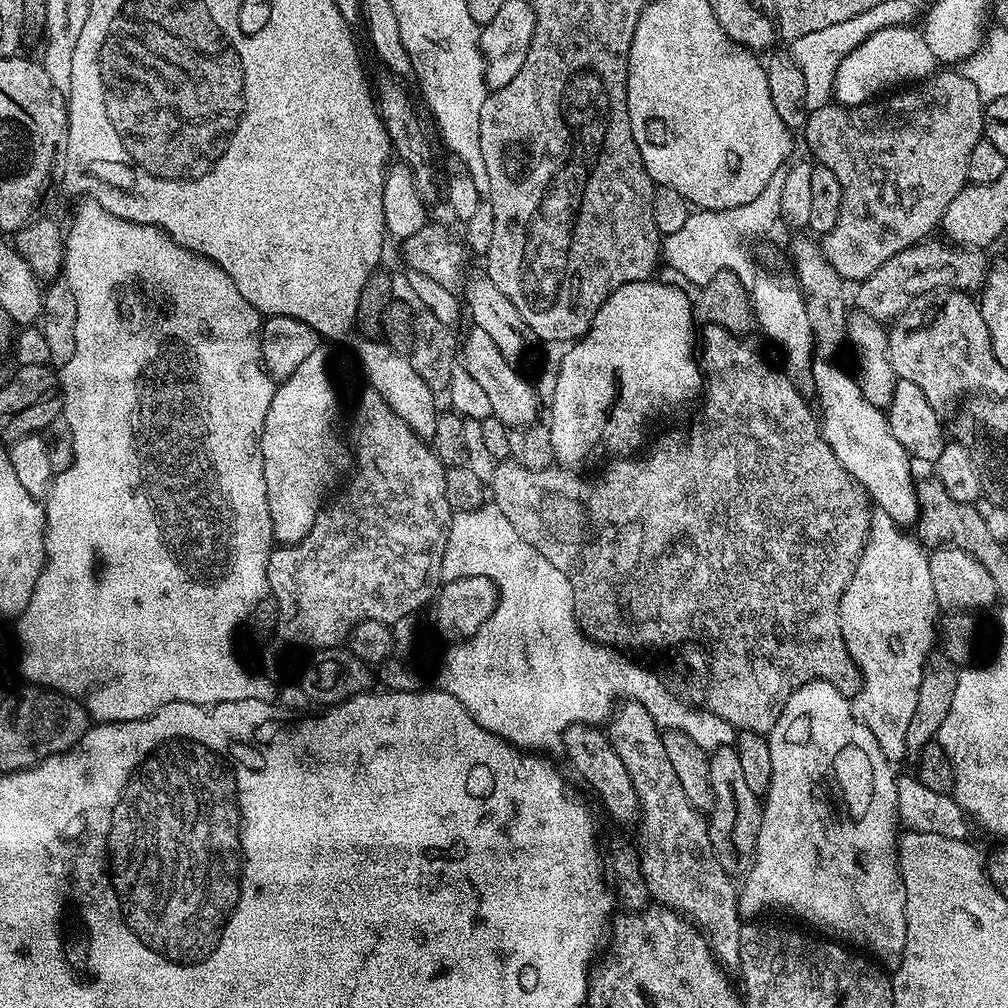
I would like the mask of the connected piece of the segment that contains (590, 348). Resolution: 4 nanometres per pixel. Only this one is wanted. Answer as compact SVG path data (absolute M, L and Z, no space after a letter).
M656 279L623 284L608 295L587 332L561 359L550 403L552 417L546 420L557 465L580 466L576 464L582 463L595 448L616 452L612 454L631 453L631 448L643 442L644 427L651 416L672 412L701 395L702 372L697 357L692 357L693 301L682 289Z

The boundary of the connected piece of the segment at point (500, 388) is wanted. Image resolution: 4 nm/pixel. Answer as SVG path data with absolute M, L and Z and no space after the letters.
M469 327L469 332L465 334L464 340L462 336L462 343L458 348L458 356L462 361L464 368L469 372L470 377L482 386L483 393L487 395L487 399L492 407L491 415L497 416L503 424L507 424L509 429L521 429L528 425L537 423L542 403L539 397L536 396L536 390L533 381L523 376L519 371L521 370L517 365L506 362L506 358L502 358L502 350L498 350L498 346L487 334L476 327Z

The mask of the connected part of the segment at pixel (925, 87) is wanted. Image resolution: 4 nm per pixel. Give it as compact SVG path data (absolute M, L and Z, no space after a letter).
M940 70L929 76L928 79L919 81L918 86L908 86L903 90L893 91L891 94L877 98L867 104L846 108L842 104L829 102L820 108L811 109L807 113L808 121L804 124L804 140L806 143L816 144L816 148L820 152L826 151L828 144L852 144L852 169L849 172L846 170L840 172L840 181L844 191L842 194L842 210L838 214L838 222L834 226L834 230L823 233L822 236L822 247L826 254L826 262L830 262L830 266L834 266L834 270L838 270L842 279L846 282L852 282L852 280L859 282L870 278L870 274L874 274L874 270L878 270L878 266L882 266L882 262L894 258L894 254L898 254L903 248L918 244L921 240L933 235L932 227L935 224L937 227L943 221L946 206L950 206L950 202L954 202L957 194L968 184L970 150L974 150L974 146L984 134L984 106L985 101L980 99L978 86L974 86L974 82L970 82L970 78L966 78L963 71Z

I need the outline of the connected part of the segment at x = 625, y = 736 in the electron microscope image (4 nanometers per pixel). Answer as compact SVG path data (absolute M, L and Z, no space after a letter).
M630 700L621 703L613 711L606 724L606 735L618 754L618 758L622 760L622 766L626 768L626 774L630 776L630 782L633 783L640 803L638 851L649 897L657 905L672 908L680 915L688 917L704 933L712 955L721 965L739 965L738 938L740 937L742 917L738 903L738 888L733 877L729 876L726 870L722 870L722 862L718 862L718 858L714 854L705 813L690 806L690 798L686 798L686 794L682 791L682 785L678 783L678 777L670 767L670 758L666 758L666 746L661 729L656 727L650 713L637 700Z

